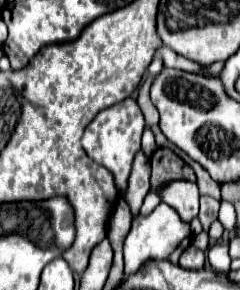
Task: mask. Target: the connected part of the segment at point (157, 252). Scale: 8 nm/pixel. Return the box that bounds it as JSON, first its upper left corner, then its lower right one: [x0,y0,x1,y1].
[124,203,192,273]

